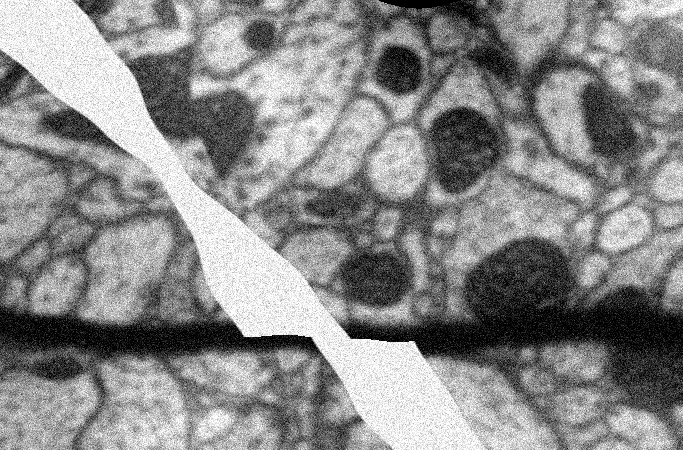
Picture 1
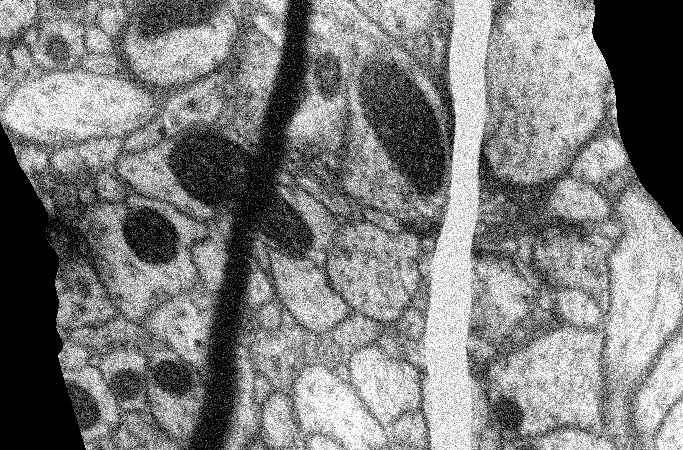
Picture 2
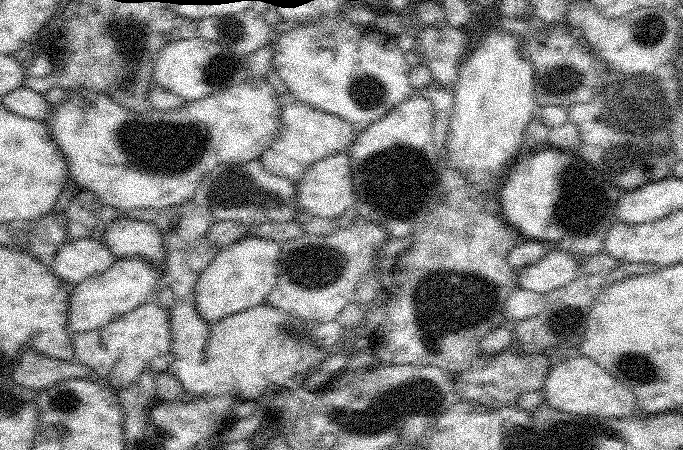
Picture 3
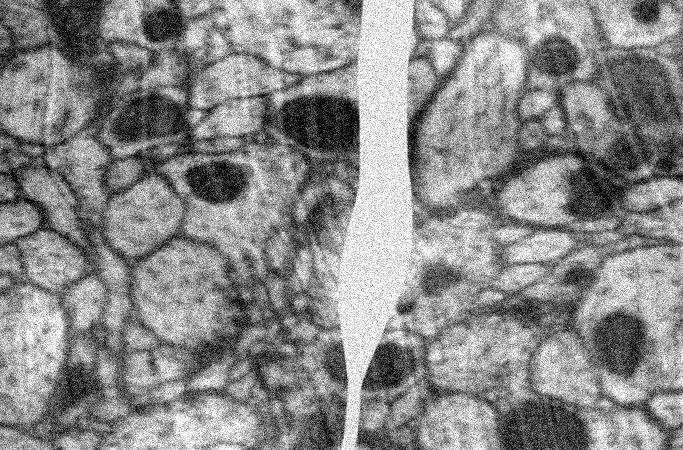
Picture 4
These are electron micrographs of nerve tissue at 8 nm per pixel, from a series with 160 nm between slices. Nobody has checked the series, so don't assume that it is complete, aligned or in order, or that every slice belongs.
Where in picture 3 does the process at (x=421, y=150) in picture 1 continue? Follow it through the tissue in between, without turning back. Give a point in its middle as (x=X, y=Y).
(x=325, y=189)

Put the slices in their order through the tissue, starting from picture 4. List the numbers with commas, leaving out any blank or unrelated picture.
4, 3, 2, 1

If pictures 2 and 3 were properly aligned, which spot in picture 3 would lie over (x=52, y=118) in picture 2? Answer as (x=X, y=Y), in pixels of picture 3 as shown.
(x=494, y=55)

